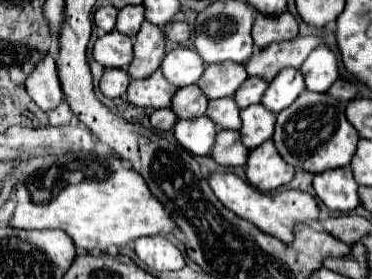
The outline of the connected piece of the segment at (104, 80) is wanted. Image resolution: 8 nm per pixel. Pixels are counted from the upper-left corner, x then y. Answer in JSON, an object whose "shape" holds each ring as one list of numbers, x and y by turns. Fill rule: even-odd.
{"shape":[[105,69,103,77,101,77,101,91,105,97,123,97,127,93,129,87,129,75,125,69]]}

